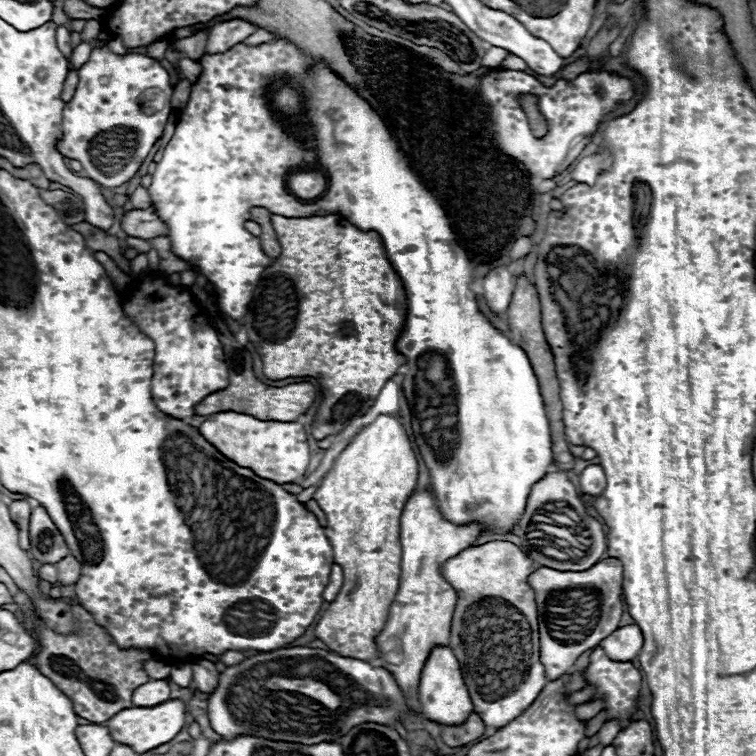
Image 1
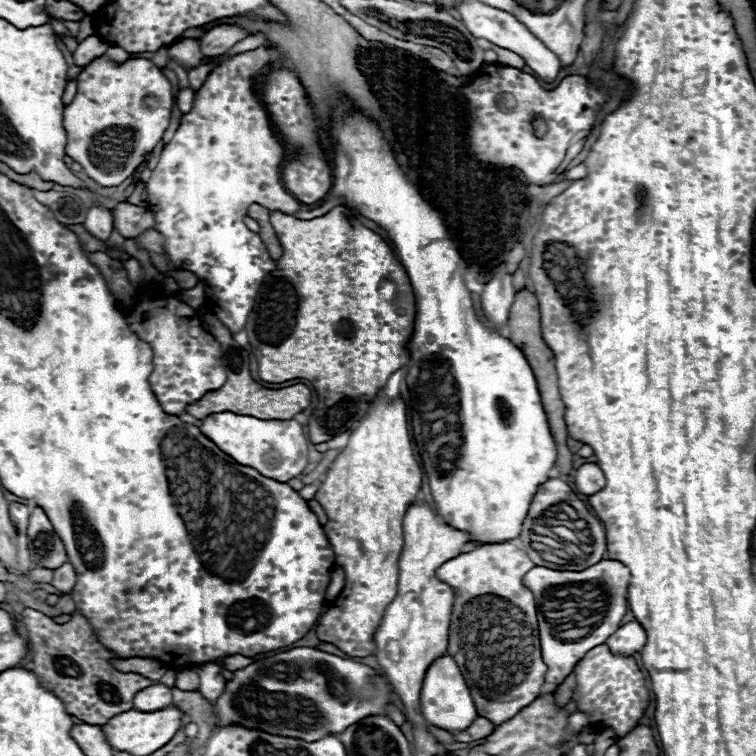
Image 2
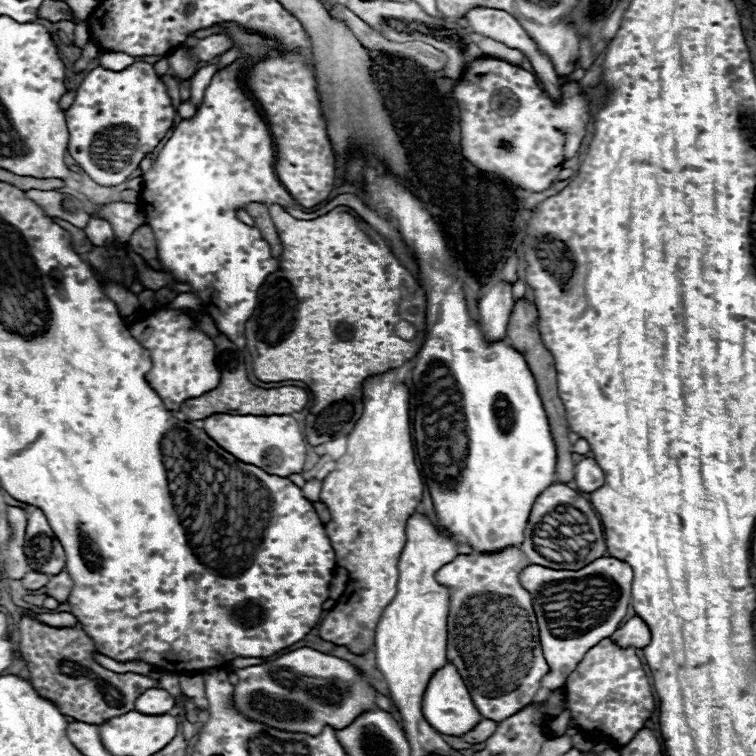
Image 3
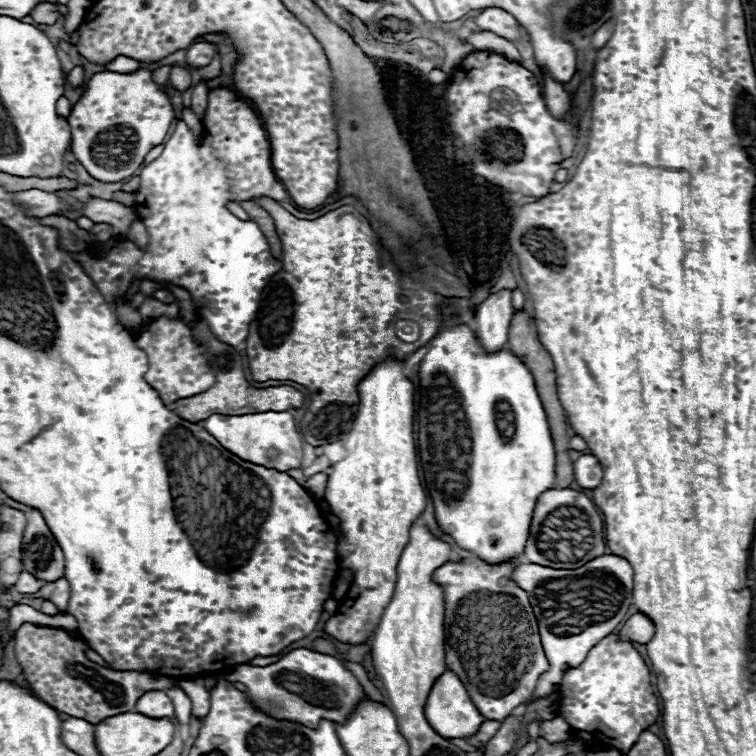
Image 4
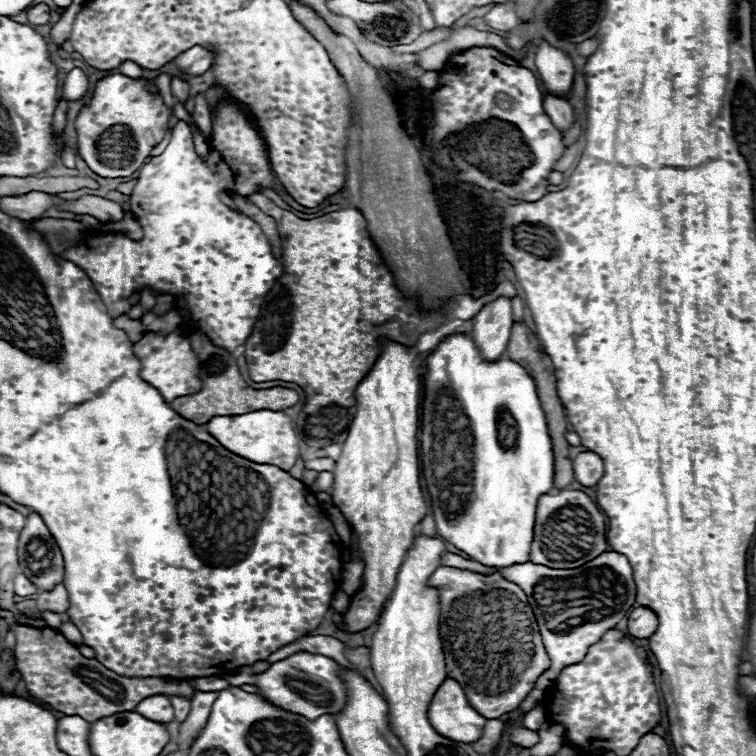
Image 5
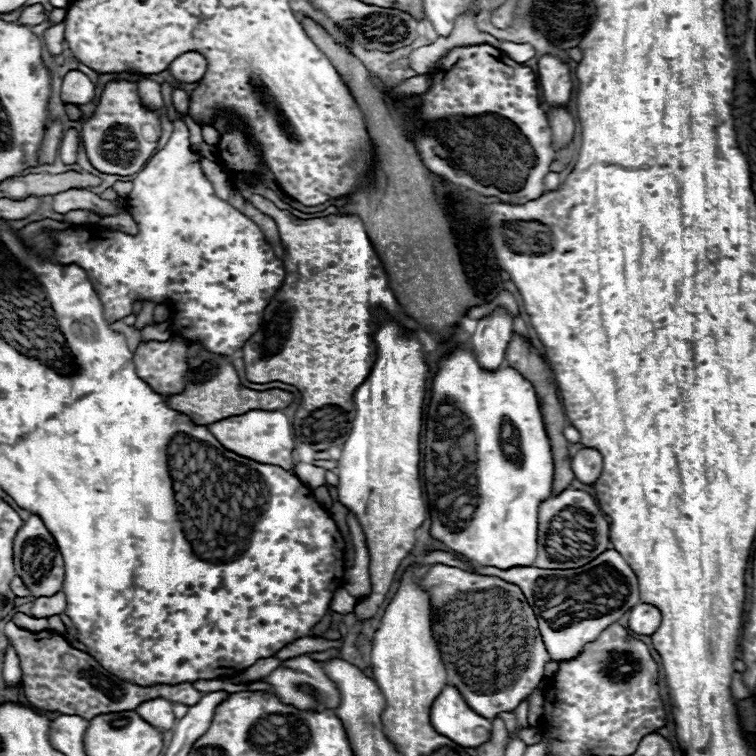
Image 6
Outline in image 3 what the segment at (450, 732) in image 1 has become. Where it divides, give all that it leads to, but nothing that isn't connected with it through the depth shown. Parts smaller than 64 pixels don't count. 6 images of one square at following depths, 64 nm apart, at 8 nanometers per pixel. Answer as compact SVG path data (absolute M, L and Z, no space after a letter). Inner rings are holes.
M482 718L482 720L480 720L480 724L478 724L474 730L470 730L468 734L464 734L464 736L462 736L462 740L464 740L464 742L470 742L470 744L486 742L486 740L494 734L496 726L498 726L498 722L488 720L488 718Z

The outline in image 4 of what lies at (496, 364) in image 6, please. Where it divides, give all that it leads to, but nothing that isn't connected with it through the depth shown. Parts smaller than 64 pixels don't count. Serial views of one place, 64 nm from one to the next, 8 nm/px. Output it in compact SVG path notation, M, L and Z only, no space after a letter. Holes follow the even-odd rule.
M500 290L484 300L476 310L476 338L488 354L504 348L514 316L510 290Z

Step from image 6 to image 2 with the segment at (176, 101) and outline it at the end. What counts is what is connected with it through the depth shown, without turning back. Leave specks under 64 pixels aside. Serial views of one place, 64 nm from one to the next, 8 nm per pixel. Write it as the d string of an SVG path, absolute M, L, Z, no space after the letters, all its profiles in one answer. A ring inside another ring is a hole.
M182 38L182 40L174 42L172 46L168 46L168 56L172 60L176 60L184 70L196 68L204 60L204 56L200 54L198 40L192 40L192 38Z

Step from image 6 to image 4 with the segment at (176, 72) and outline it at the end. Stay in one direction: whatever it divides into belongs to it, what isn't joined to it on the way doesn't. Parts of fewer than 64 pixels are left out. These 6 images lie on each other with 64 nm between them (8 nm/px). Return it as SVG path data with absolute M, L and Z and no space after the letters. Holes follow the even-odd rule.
M196 42L186 52L186 66L188 68L204 68L212 62L216 48L210 42Z

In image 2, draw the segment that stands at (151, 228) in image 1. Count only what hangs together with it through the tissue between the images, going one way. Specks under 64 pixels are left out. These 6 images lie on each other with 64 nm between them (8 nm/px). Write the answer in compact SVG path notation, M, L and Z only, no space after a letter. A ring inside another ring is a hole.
M120 202L110 212L114 216L114 228L124 238L134 238L134 236L142 234L144 230L154 228L154 218L152 218L152 212L148 208Z

